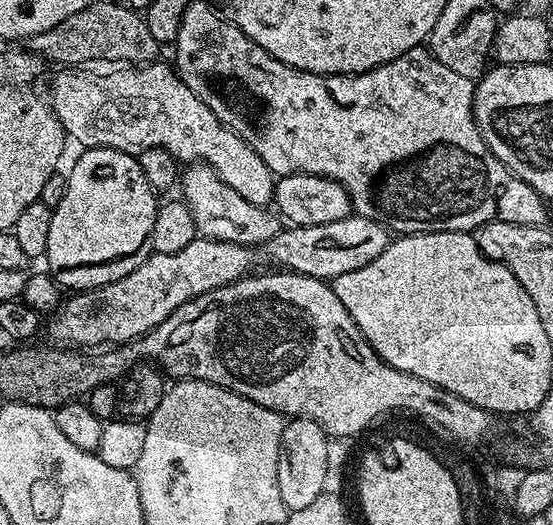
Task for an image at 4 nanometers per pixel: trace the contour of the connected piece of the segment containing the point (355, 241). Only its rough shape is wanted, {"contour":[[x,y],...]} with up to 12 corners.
{"contour":[[358,215],[258,247],[196,236],[84,289],[46,318],[59,347],[118,347],[262,261],[307,277],[391,244]]}

